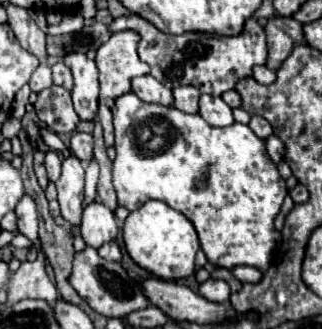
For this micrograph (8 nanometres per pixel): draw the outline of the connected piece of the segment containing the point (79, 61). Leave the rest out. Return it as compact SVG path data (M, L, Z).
M85 54L65 56L65 64L71 68L75 86L73 86L73 104L81 120L95 120L97 102L99 102L99 80L97 66Z

